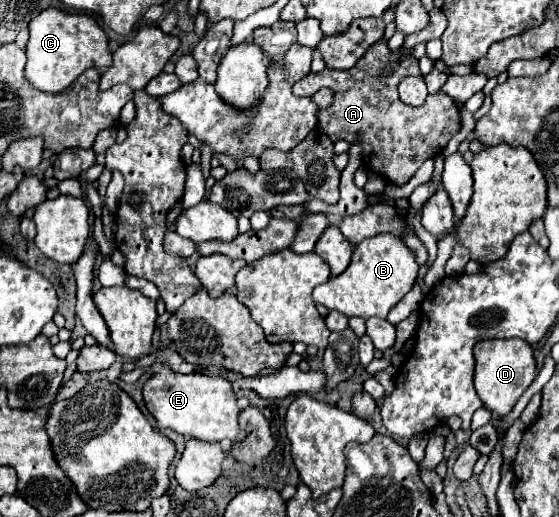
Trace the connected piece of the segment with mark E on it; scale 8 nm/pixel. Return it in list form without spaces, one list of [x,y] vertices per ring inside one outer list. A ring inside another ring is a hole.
[[[164,366],[144,384],[144,402],[160,428],[170,428],[186,438],[200,438],[204,442],[222,442],[224,438],[232,442],[240,440],[240,410],[236,406],[232,384],[226,378],[214,378],[206,374],[178,374]]]

